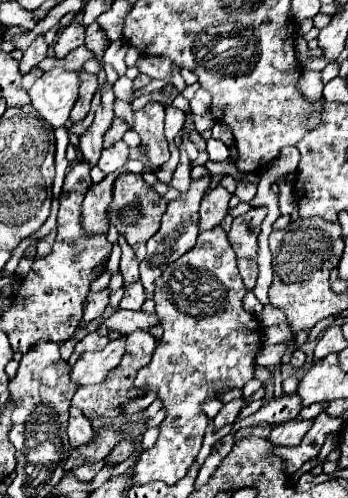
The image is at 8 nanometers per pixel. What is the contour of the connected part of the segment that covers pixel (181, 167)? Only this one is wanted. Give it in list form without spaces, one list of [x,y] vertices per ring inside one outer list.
[[[181,145],[179,147],[180,161],[175,169],[175,175],[173,175],[173,181],[171,181],[171,187],[179,189],[179,191],[187,191],[189,189],[189,183],[191,183],[191,159],[187,157],[187,152]]]

